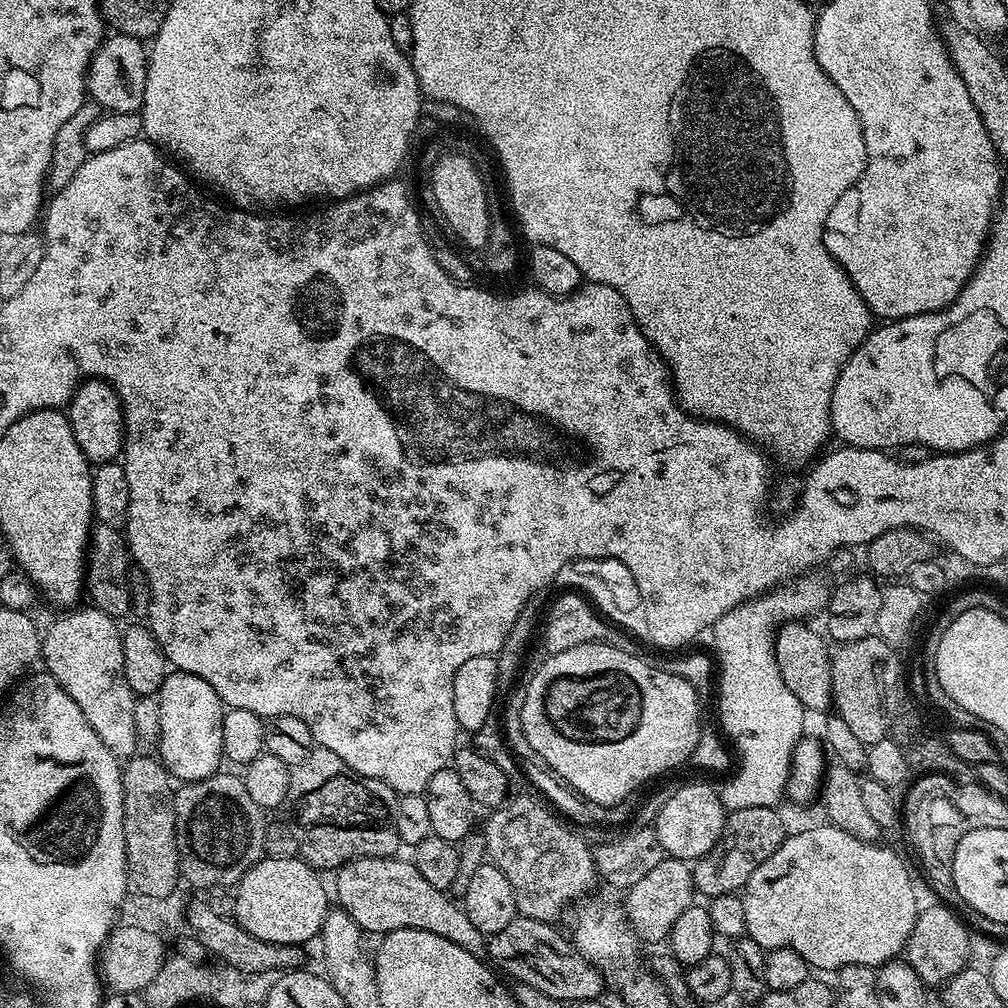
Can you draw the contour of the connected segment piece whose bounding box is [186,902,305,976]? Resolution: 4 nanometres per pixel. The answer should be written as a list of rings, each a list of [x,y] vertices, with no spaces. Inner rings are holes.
[[[208,904],[187,905],[187,931],[200,943],[205,953],[213,952],[217,961],[223,962],[227,967],[246,976],[257,973],[258,970],[266,970],[269,974],[283,974],[299,969],[304,960],[305,949],[298,944],[275,944],[274,942],[262,942],[254,938],[254,934],[245,932],[241,924],[235,919],[223,916],[215,912]]]

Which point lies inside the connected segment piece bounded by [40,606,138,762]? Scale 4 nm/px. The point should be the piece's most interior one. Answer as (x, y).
(82, 649)

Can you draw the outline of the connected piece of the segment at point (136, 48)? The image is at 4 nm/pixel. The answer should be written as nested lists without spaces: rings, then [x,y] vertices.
[[[109,35],[101,40],[100,49],[92,55],[88,67],[86,92],[90,99],[99,104],[104,112],[130,114],[140,112],[146,94],[146,74],[148,73],[148,53],[145,41],[133,36]]]

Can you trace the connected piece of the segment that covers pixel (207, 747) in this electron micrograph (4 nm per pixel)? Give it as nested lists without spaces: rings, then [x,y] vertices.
[[[172,670],[166,682],[162,682],[158,701],[161,712],[158,759],[169,774],[180,782],[215,776],[224,760],[222,718],[226,706],[218,694],[214,694],[214,686],[210,686],[210,682],[202,682],[202,678],[194,674]]]

